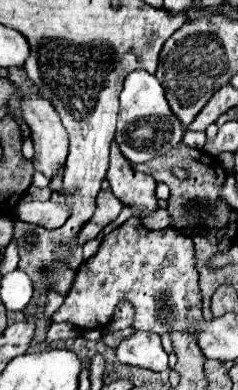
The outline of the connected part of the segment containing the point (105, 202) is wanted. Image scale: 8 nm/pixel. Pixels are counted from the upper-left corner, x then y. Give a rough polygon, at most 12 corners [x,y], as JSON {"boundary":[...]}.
{"boundary":[[101,190],[96,214],[80,232],[80,248],[86,240],[110,224],[124,204],[110,192]]}

